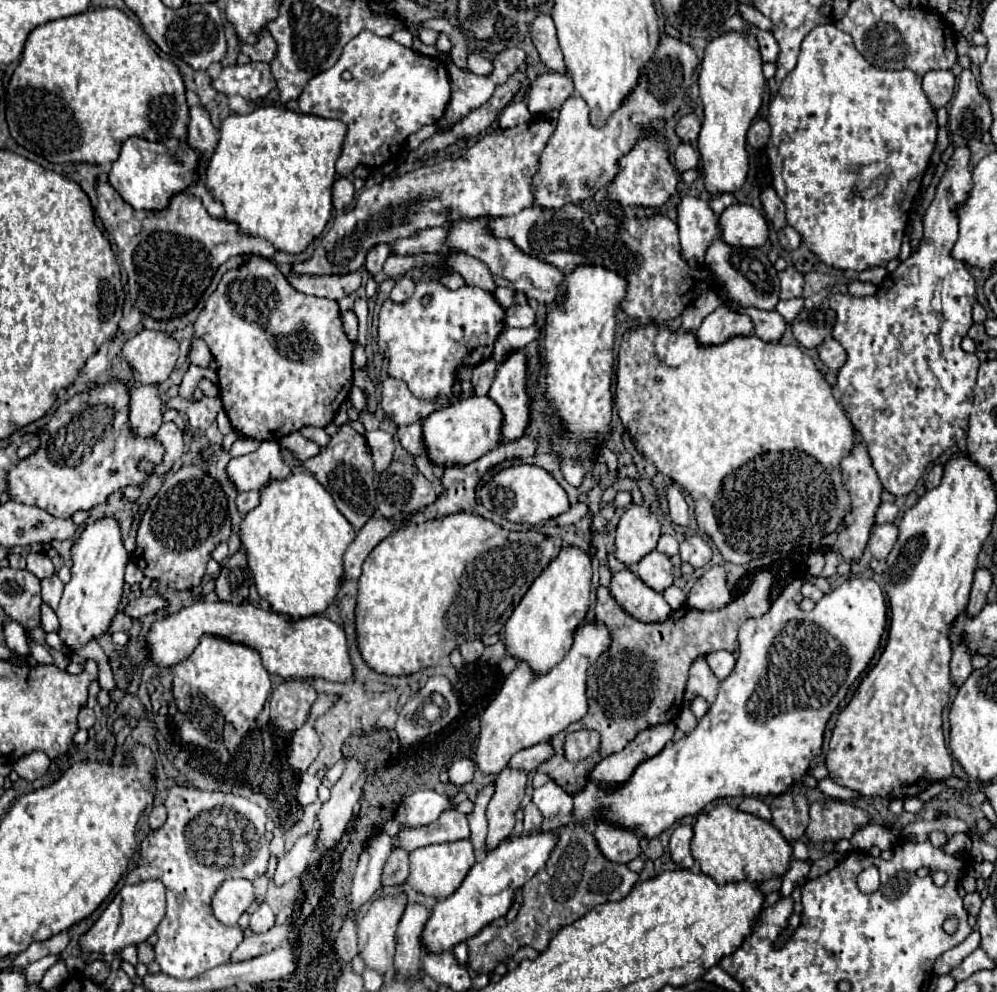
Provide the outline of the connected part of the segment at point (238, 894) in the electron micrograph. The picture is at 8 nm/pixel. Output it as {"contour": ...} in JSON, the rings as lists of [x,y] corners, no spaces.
{"contour":[[[247,879],[225,881],[213,897],[213,913],[225,925],[235,925],[255,899],[255,889]]]}

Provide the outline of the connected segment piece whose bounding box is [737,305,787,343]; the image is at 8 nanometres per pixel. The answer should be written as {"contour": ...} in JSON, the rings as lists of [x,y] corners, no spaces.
{"contour":[[[741,305],[737,309],[747,313],[753,319],[755,335],[761,337],[763,341],[777,343],[783,337],[785,329],[787,329],[787,321],[777,311],[759,311],[755,307],[741,307]]]}

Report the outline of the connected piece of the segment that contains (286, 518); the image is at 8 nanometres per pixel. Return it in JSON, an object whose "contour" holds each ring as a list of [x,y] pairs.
{"contour":[[[301,471],[287,479],[271,479],[261,489],[259,505],[241,521],[239,537],[261,599],[269,601],[273,611],[299,619],[323,613],[337,597],[343,555],[355,539],[355,529],[335,507],[325,487],[311,473]]]}

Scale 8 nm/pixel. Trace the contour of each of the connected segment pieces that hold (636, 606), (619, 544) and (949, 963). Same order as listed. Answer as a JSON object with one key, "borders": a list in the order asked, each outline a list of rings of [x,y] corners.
{"borders":[[[[633,571],[613,573],[611,581],[613,599],[635,619],[643,623],[659,623],[671,615],[669,603],[661,593],[647,587]]],[[[639,489],[633,490],[631,496],[631,507],[623,513],[617,525],[615,555],[625,565],[633,567],[657,547],[661,537],[661,521],[657,519],[655,509],[645,505]]],[[[973,929],[973,933],[971,933],[963,943],[951,947],[951,951],[945,951],[945,953],[937,959],[937,963],[935,963],[935,975],[945,975],[945,973],[949,973],[949,971],[951,971],[953,967],[957,967],[967,955],[971,955],[971,953],[979,947],[979,943],[981,943],[981,935],[979,935],[977,929]]]]}

